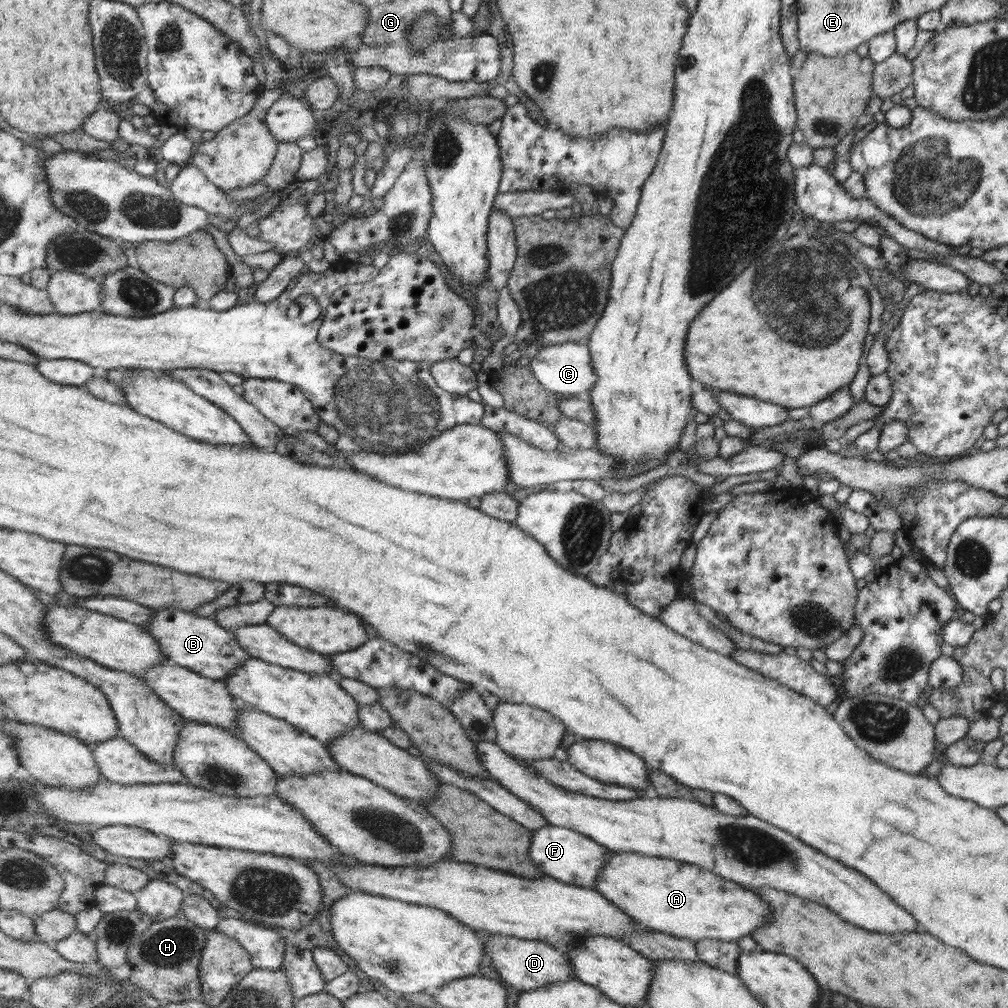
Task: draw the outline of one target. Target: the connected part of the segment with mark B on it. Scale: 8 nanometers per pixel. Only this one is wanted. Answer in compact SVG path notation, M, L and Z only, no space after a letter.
M182 608L159 609L151 626L145 629L160 642L162 651L170 662L215 680L225 680L246 660L253 658L241 648L232 629L219 625L215 618L197 616L194 612L186 612Z

